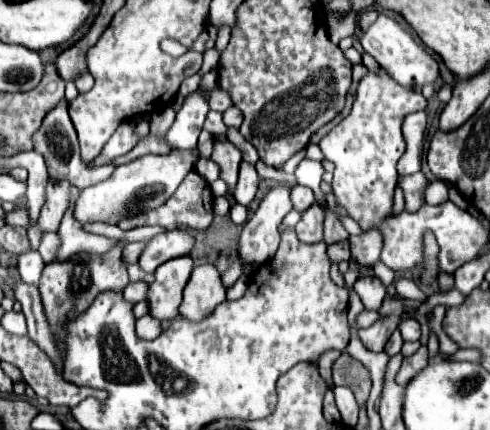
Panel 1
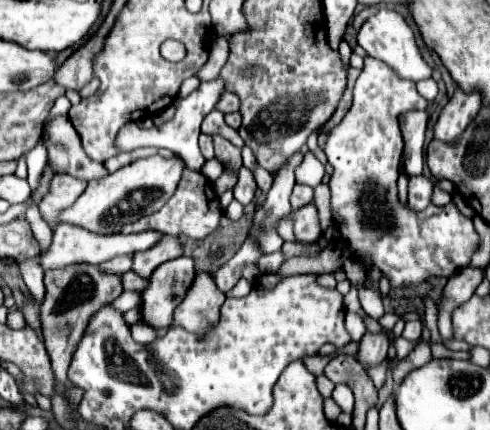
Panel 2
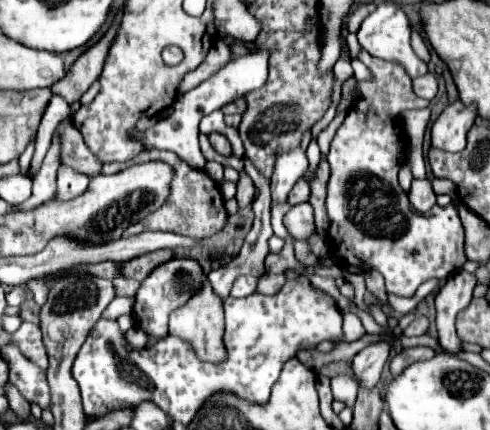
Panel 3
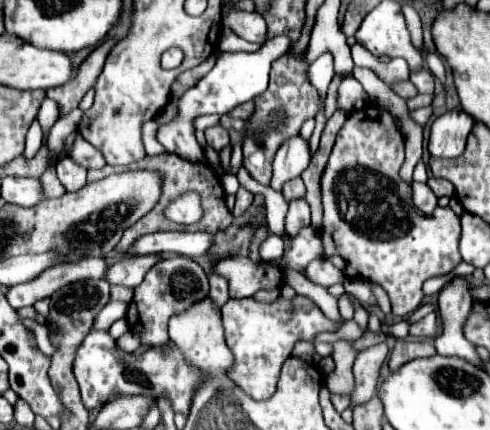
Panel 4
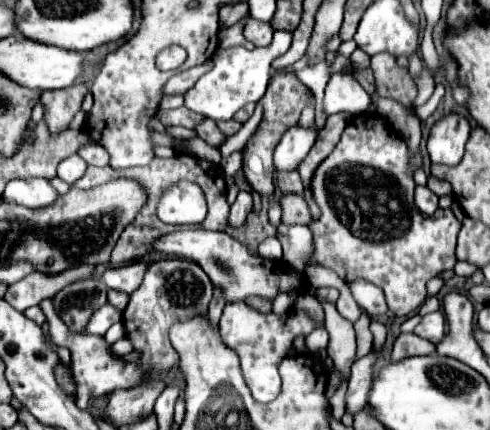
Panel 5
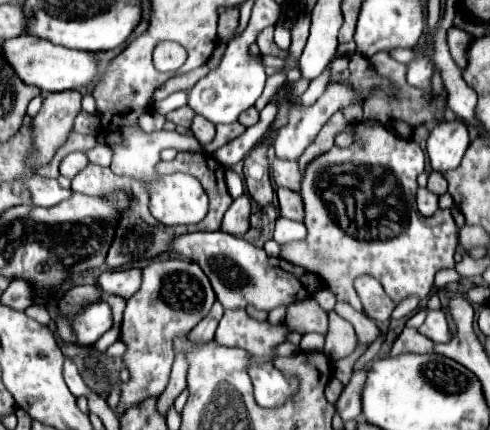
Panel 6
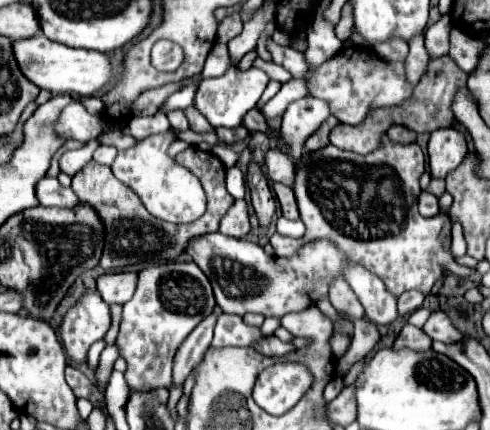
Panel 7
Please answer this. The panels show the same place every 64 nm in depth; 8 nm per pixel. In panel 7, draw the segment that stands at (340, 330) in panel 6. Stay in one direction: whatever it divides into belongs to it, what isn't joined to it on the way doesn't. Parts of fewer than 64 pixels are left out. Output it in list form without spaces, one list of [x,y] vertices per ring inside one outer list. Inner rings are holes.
[[[334,332],[334,336],[332,336],[332,352],[336,352],[336,358],[340,358],[346,352],[348,346],[350,346],[350,338],[344,336],[344,334]]]

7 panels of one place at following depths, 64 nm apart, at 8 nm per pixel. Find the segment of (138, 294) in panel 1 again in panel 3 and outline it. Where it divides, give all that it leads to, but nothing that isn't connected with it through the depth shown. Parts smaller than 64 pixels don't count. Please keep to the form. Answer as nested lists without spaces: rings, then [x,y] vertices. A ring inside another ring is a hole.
[[[114,298],[108,308],[102,312],[102,318],[104,320],[116,320],[120,318],[122,314],[128,314],[132,312],[132,304],[134,304],[134,298]]]

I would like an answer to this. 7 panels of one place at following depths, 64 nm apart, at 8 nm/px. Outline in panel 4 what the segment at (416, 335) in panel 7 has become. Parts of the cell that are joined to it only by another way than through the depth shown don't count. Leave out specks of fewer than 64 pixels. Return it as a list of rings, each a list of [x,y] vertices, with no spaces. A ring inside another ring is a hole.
[[[398,340],[392,354],[390,354],[388,366],[390,368],[400,368],[400,364],[406,364],[408,360],[428,358],[432,354],[436,354],[436,348],[434,348],[432,342],[404,342],[404,340]]]

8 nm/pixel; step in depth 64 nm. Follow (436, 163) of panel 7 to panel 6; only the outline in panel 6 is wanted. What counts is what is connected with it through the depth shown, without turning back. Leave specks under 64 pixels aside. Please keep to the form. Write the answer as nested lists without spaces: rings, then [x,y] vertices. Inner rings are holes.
[[[454,120],[454,122],[438,124],[430,132],[430,138],[426,144],[432,170],[444,174],[456,168],[462,162],[462,156],[468,146],[470,146],[468,128],[464,122]]]

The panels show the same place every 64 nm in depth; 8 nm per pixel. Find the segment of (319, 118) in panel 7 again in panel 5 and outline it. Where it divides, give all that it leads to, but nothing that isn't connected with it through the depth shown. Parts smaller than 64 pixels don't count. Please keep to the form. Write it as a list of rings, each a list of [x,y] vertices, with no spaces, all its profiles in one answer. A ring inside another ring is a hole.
[[[334,74],[324,92],[324,114],[348,112],[352,116],[364,112],[370,104],[368,92],[352,74]],[[300,122],[294,124],[278,142],[274,150],[274,168],[276,170],[296,170],[304,156],[310,152],[312,144],[316,142],[318,126],[302,126]]]

